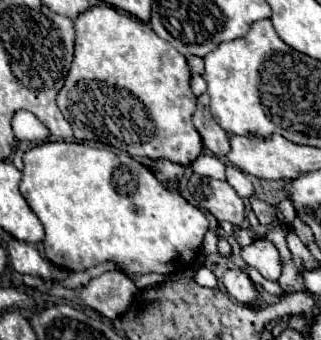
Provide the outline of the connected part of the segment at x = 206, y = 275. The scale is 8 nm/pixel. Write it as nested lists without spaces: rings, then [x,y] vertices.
[[[205,266],[195,272],[195,282],[201,284],[201,286],[209,286],[209,288],[215,288],[215,286],[217,286],[215,274],[213,274],[209,268],[205,268]]]

